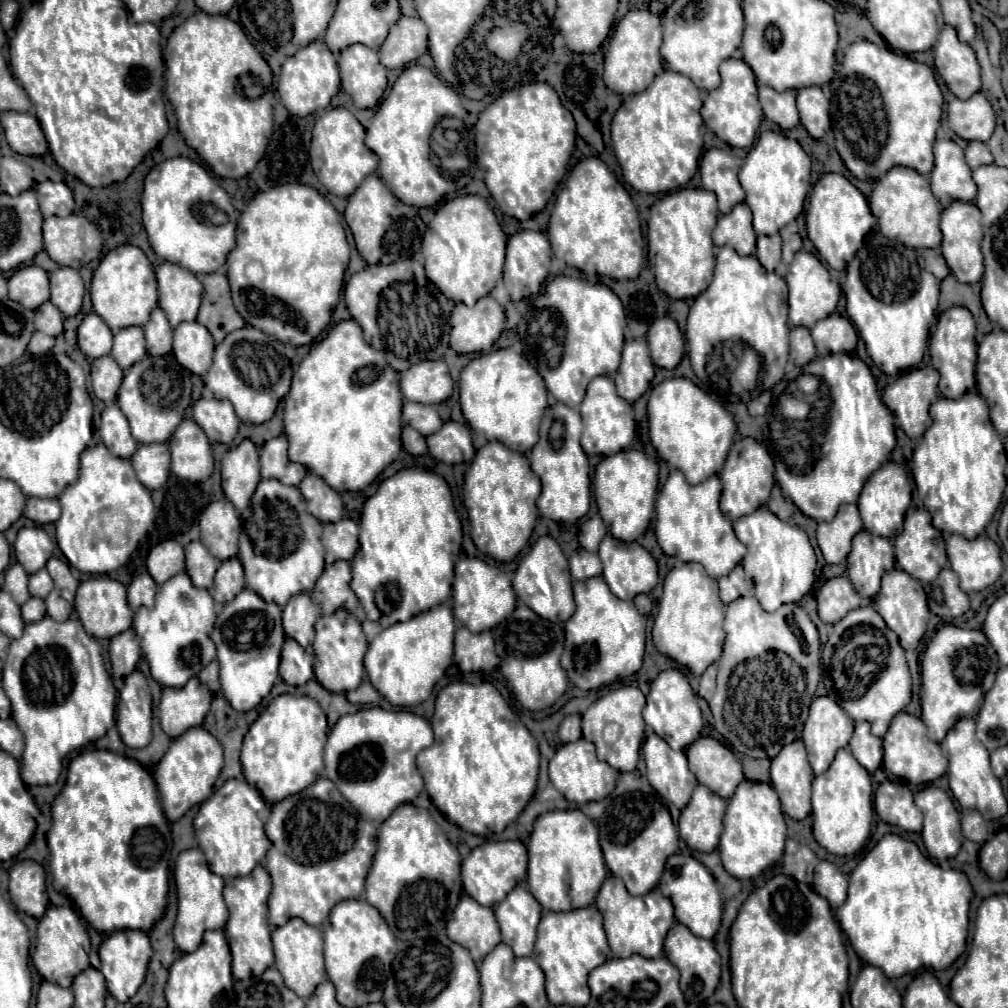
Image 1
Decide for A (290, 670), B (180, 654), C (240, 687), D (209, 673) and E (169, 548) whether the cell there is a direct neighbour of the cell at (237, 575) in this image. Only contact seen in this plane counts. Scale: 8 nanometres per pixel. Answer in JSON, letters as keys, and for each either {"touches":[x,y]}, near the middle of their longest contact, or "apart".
{"A":"apart","B":{"touches":[213,599]},"C":{"touches":[233,597]},"D":"apart","E":"apart"}

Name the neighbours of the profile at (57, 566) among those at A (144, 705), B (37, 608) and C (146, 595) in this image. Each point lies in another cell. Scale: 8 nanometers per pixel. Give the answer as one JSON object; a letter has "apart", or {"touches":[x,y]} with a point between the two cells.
{"A":"apart","B":"apart","C":"apart"}

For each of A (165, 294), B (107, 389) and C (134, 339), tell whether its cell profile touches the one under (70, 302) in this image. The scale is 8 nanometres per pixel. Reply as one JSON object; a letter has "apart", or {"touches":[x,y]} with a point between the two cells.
{"A":"apart","B":"apart","C":"apart"}

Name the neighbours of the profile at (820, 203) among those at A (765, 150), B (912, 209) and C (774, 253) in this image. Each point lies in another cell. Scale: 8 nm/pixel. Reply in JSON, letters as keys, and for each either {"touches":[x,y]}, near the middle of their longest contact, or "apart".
{"A":{"touches":[809,193]},"B":{"touches":[872,212]},"C":"apart"}

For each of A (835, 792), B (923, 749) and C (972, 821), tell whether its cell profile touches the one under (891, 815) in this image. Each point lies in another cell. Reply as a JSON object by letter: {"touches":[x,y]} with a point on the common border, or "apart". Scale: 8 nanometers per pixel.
{"A":{"touches":[873,804]},"B":{"touches":[904,782]},"C":"apart"}

